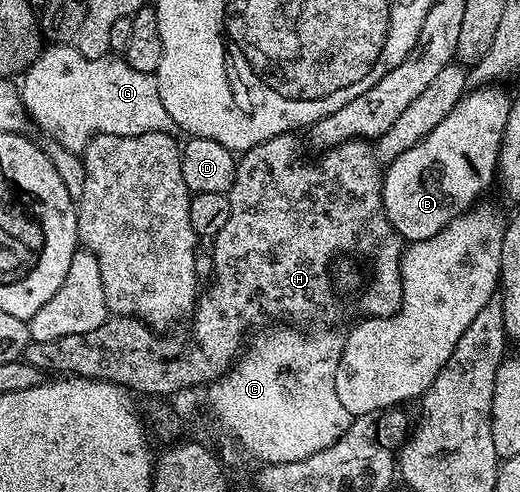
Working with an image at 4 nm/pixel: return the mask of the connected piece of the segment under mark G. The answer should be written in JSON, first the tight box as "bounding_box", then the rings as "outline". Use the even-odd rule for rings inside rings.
{"bounding_box":[20,43,172,154],"outline":[[[74,43],[47,44],[37,59],[21,74],[20,92],[29,120],[33,123],[35,121],[40,128],[47,129],[58,140],[56,142],[61,148],[74,154],[81,154],[86,144],[99,133],[135,137],[145,133],[164,133],[172,125],[168,111],[164,111],[155,74],[128,67],[125,59],[118,55],[86,58]]]}

